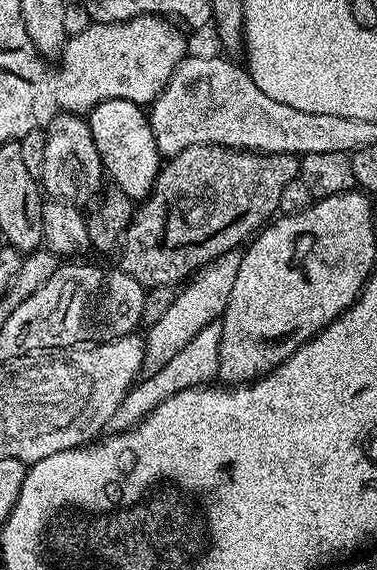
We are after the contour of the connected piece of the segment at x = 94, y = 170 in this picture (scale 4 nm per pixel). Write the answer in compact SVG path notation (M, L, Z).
M60 112L52 119L46 132L45 164L38 175L42 189L55 200L63 199L76 204L87 201L90 203L105 186L103 161L93 140L90 121L77 114Z

